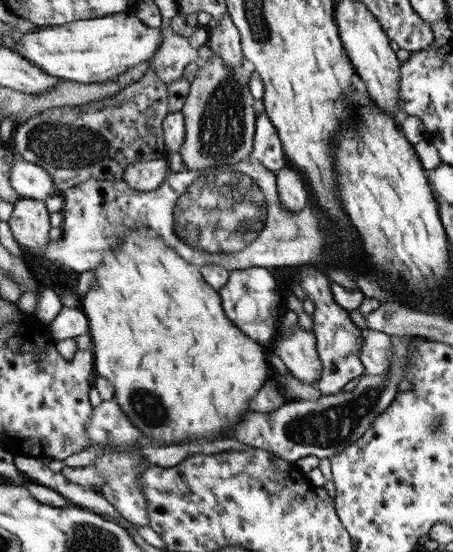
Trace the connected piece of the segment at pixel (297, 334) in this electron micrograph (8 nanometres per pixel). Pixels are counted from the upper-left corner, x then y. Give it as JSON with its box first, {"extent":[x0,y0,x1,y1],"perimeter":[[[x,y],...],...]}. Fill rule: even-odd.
{"extent":[275,325,323,386],"perimeter":[[[279,325],[279,338],[275,339],[276,354],[283,360],[293,378],[315,386],[323,372],[315,333],[303,329],[301,325],[295,325],[289,330],[285,336],[283,326]]]}

